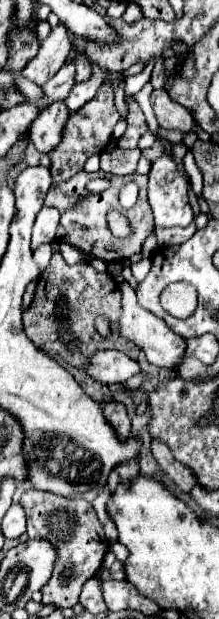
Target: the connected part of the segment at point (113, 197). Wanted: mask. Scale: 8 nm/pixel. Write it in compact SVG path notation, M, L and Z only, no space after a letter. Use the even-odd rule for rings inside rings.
M79 171L75 173L75 177L71 177L65 183L59 183L57 187L51 187L47 197L45 197L45 205L49 207L57 207L61 213L61 223L57 229L57 241L61 243L69 243L73 247L77 247L79 251L83 251L87 257L95 257L95 259L103 259L107 263L111 261L121 261L121 259L129 259L135 253L141 251L141 245L145 241L145 237L149 235L149 231L153 229L153 217L151 217L151 207L147 205L147 177L145 175L113 175L113 187L105 189L103 193L89 193L87 191L87 181L93 179L95 173L87 173L87 171ZM135 181L139 185L139 201L135 203L135 207L131 209L123 209L119 205L119 189L127 183ZM109 211L119 211L123 213L129 223L133 233L127 239L119 239L115 237L109 227L107 227L107 213ZM83 227L87 227L87 231L83 231Z

